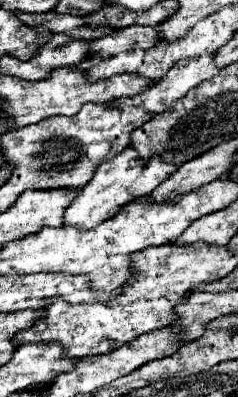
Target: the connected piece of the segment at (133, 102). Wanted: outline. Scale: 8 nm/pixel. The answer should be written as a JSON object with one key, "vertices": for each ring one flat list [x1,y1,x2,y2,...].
{"vertices":[[203,54,185,62,179,62,173,66,155,86,147,88,145,92,131,96,131,98,121,98,111,104,115,104,119,110,131,108,131,106,145,106,147,112,159,114,171,108,177,100,181,100,191,88,201,84,203,80,209,80,219,74,217,64,213,62,215,54]]}

